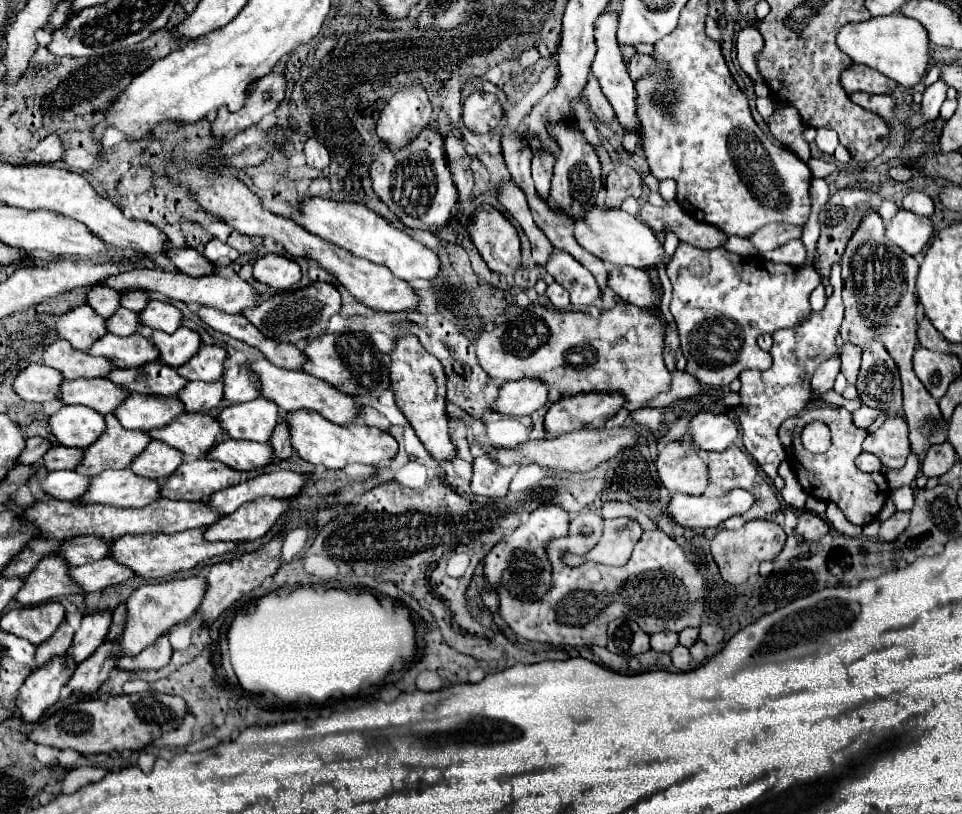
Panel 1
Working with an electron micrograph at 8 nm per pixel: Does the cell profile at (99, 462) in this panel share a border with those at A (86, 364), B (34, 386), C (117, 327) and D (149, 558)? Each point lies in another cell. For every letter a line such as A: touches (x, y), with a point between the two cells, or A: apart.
A: apart
B: apart
C: apart
D: apart

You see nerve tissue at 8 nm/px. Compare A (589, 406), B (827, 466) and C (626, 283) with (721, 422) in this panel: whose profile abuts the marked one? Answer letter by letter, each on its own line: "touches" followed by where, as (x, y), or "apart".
A: apart
B: apart
C: apart

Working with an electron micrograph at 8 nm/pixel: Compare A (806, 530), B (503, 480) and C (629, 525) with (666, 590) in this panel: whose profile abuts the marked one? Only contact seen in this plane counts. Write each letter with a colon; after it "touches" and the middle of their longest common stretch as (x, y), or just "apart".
A: apart
B: apart
C: touches (621, 565)

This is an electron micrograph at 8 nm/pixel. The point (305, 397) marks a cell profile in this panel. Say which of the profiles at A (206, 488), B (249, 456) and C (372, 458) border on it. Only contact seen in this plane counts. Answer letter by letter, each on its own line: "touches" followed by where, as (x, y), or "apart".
A: apart
B: apart
C: touches (320, 415)

